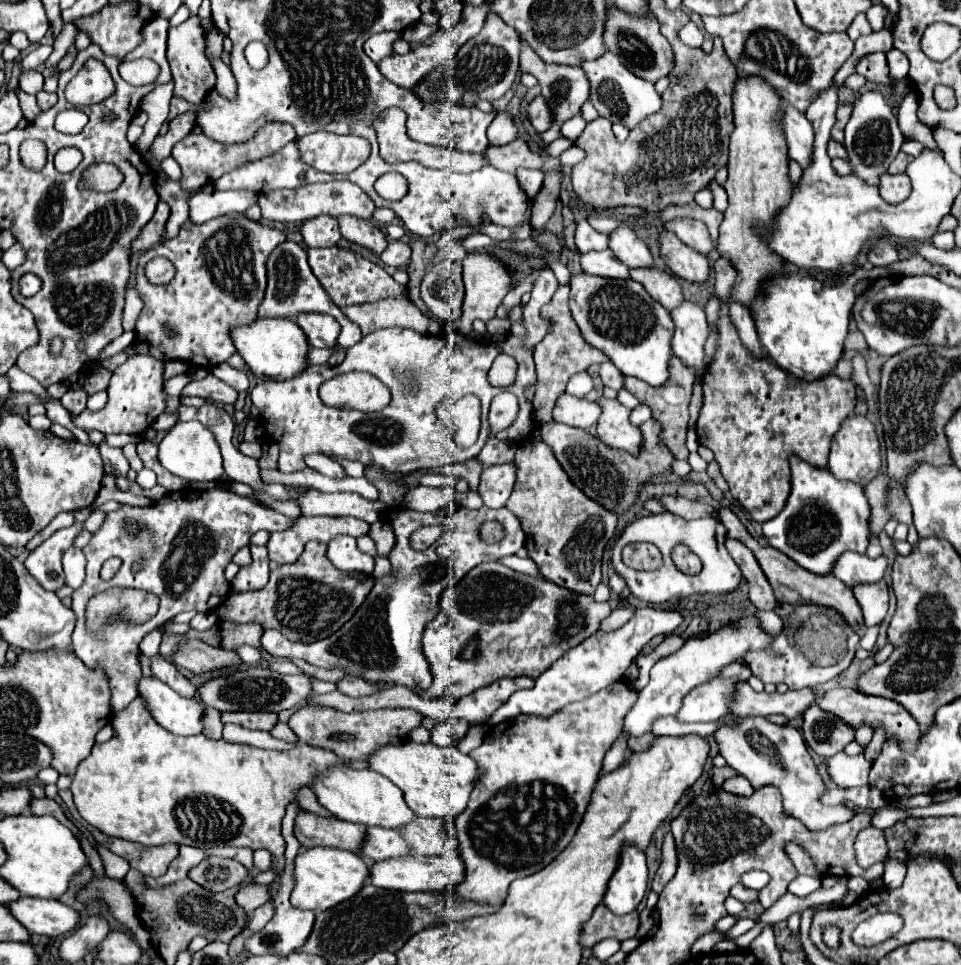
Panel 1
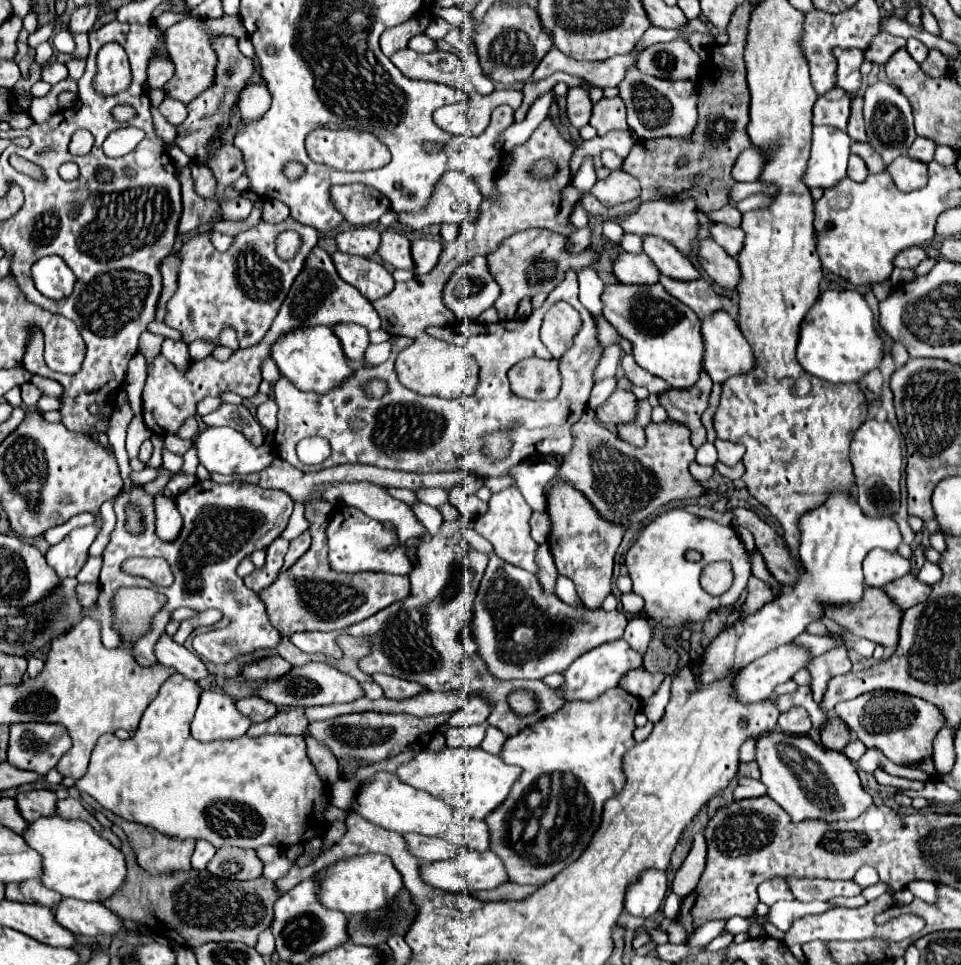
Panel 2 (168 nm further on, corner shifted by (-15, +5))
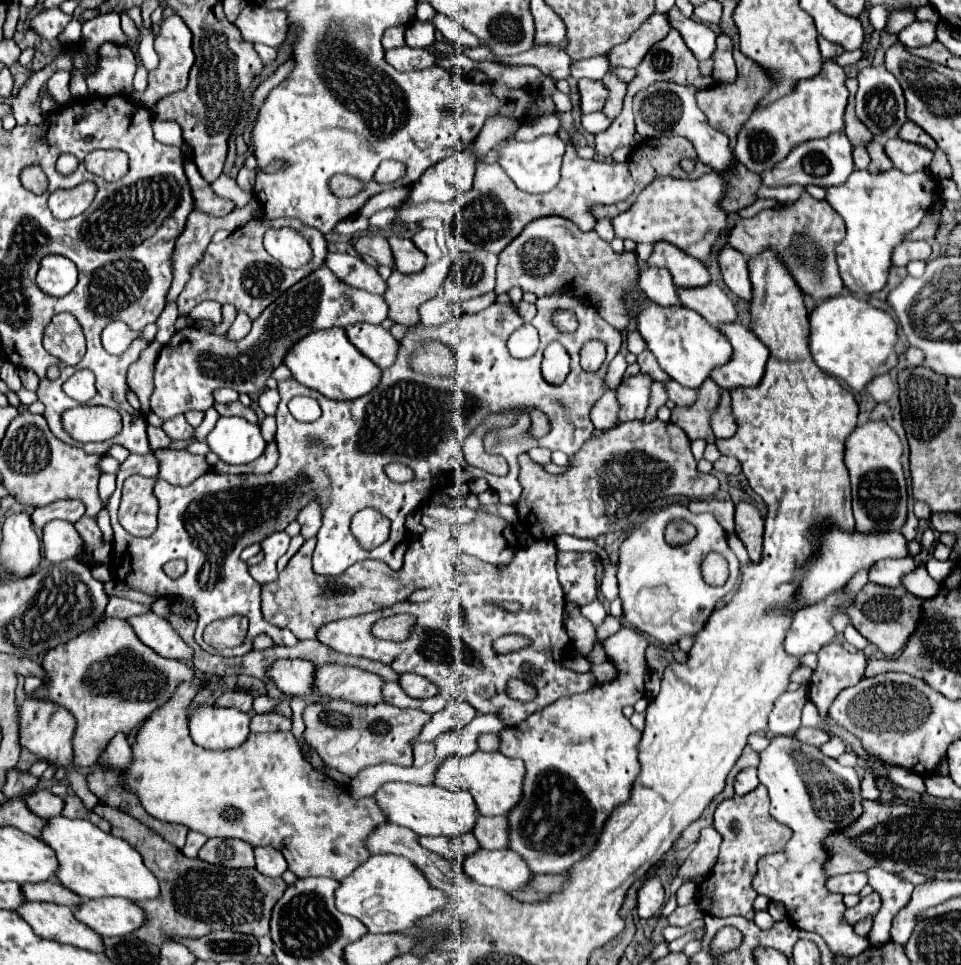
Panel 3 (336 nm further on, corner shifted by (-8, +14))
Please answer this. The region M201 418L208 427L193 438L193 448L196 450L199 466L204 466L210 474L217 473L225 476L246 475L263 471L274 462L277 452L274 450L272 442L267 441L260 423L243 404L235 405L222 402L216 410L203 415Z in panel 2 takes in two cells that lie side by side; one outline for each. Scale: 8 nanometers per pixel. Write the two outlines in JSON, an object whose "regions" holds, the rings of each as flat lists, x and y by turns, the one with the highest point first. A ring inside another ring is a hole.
{"regions":[[[222,402,216,410,201,418,206,426,228,426,240,431,248,439,249,444,254,447,260,447,267,441,260,423,243,404]],[[228,426,206,427,193,438,193,448,196,450,199,466,204,466,210,474,217,473,225,476,239,476,263,471,274,462,277,456,272,442,266,441,260,447,254,447,240,431]]]}

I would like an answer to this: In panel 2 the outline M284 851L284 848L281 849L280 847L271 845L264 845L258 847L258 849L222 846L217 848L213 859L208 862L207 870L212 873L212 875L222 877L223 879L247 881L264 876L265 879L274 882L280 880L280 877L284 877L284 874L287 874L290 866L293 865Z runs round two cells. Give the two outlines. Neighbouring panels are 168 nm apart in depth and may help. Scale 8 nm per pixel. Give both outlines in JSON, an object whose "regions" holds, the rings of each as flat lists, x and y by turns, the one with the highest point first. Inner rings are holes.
{"regions":[[[264,845,255,850,258,859,263,863,262,876,269,881,280,880,280,877,284,877,293,865,285,855,284,848]],[[222,846,208,862,207,870,223,879,247,881,262,876,263,863,255,849]]]}

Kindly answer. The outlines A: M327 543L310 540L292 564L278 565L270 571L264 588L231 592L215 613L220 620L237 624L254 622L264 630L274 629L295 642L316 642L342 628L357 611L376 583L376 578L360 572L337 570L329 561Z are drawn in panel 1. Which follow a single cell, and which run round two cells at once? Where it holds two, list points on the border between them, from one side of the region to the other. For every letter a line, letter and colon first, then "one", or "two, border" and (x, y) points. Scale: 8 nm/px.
A: one

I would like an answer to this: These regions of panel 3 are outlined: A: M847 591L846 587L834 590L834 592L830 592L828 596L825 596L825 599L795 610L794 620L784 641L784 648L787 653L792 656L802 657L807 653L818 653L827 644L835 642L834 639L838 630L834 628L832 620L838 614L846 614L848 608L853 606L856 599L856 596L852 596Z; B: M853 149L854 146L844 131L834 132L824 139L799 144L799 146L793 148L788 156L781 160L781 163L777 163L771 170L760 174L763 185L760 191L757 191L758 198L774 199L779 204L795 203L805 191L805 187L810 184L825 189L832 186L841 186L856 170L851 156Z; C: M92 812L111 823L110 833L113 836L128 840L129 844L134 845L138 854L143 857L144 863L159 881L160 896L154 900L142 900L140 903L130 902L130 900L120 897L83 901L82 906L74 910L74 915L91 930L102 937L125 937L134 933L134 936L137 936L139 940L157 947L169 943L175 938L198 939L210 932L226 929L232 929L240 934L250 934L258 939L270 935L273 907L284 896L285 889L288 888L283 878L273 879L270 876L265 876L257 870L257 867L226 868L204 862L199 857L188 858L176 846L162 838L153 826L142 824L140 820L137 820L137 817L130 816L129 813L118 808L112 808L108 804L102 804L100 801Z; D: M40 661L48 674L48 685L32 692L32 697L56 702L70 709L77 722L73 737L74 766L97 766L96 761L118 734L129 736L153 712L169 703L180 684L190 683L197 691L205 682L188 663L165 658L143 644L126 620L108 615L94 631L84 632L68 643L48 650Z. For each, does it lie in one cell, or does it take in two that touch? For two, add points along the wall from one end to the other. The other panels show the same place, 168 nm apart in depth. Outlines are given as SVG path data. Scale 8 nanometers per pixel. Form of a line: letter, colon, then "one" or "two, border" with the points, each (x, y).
A: one
B: two, border (763, 185), (799, 183), (804, 187)
C: two, border (137, 904), (144, 910), (147, 918), (134, 933)
D: one

